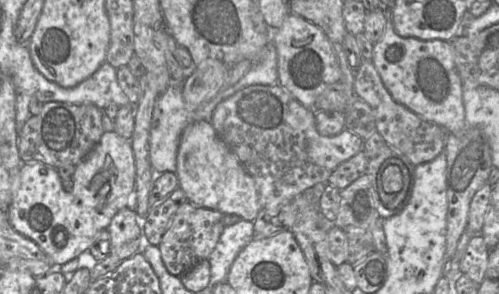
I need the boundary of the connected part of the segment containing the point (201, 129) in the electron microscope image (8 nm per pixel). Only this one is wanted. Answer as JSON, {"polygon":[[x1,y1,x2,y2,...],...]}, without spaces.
{"polygon":[[210,121,190,123,182,132,177,154,179,187,194,205,255,221,262,209,254,178,218,135]]}

